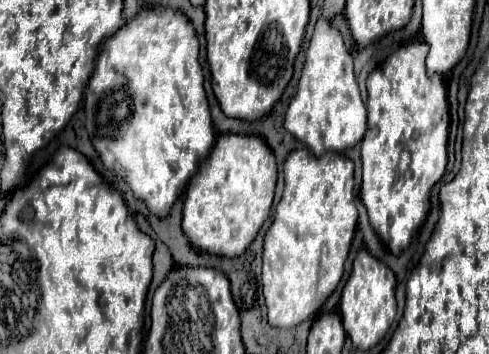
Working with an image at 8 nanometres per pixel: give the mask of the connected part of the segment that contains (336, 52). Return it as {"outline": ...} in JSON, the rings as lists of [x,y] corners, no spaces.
{"outline":[[[322,16],[316,22],[296,92],[286,110],[284,128],[299,141],[304,141],[304,145],[314,154],[320,155],[326,150],[352,148],[362,140],[368,128],[366,103],[354,78],[352,56],[344,46],[340,30],[328,20],[322,20]]]}

